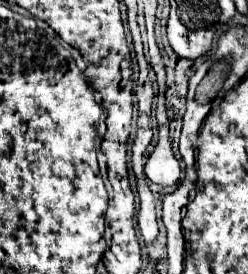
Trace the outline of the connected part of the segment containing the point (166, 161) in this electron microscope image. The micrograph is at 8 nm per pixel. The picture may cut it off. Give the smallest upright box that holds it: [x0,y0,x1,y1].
[145,98,181,188]

